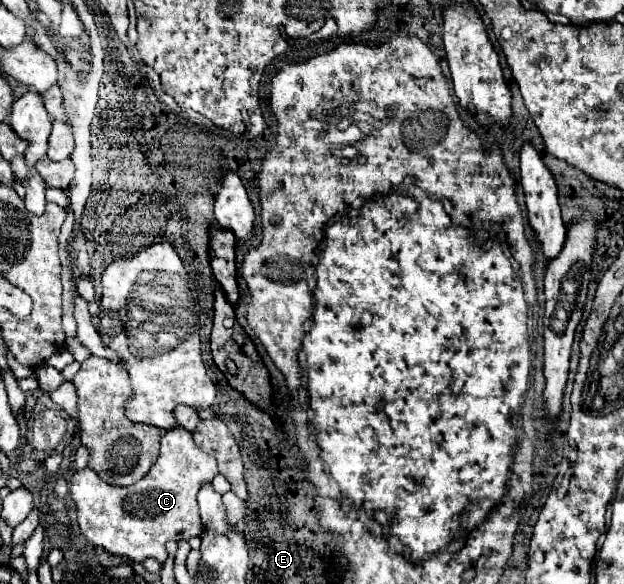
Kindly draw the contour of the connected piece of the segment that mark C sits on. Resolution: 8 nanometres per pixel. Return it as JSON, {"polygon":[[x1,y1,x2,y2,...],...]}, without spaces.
{"polygon":[[176,427,172,431,164,431,158,461,152,465,150,473,132,487,112,487,86,467,72,475,70,497,78,509,80,531,88,541,110,553,126,555,136,563,144,563,148,557,164,563,168,559,168,541,202,537,204,525,200,521,196,495,200,485,210,483,216,475,216,459,202,453,184,427]]}

